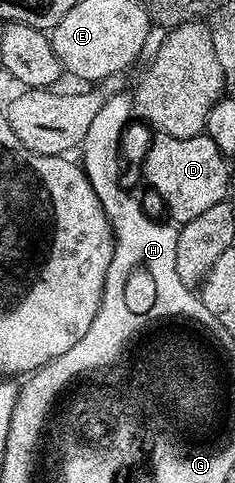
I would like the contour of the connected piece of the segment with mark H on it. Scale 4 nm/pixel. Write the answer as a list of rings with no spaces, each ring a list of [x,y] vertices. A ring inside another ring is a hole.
[[[123,90],[109,96],[104,106],[100,106],[100,111],[96,113],[92,126],[88,126],[88,134],[80,145],[80,167],[90,179],[92,190],[102,203],[116,237],[110,269],[114,276],[118,276],[118,272],[122,272],[122,264],[134,264],[134,268],[126,272],[126,280],[130,280],[130,288],[138,288],[138,300],[142,300],[142,308],[159,308],[160,312],[190,313],[213,328],[216,314],[212,314],[212,310],[204,306],[201,295],[191,285],[185,284],[180,274],[176,274],[178,228],[170,222],[157,224],[156,221],[149,220],[145,210],[118,185],[118,147],[122,144],[122,131],[133,116],[134,98],[129,91]],[[134,272],[146,272],[146,276],[134,276]],[[142,280],[146,280],[146,284],[154,284],[154,288],[142,288]]]

